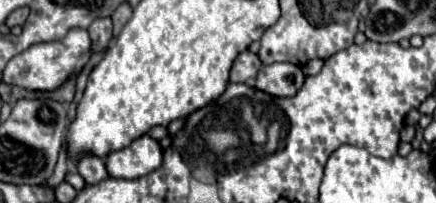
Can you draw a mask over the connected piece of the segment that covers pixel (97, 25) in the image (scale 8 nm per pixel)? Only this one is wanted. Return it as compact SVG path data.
M101 17L101 19L95 19L91 25L89 25L89 35L91 35L91 41L93 41L93 51L101 51L107 47L109 39L113 37L113 23L111 23L111 17Z

